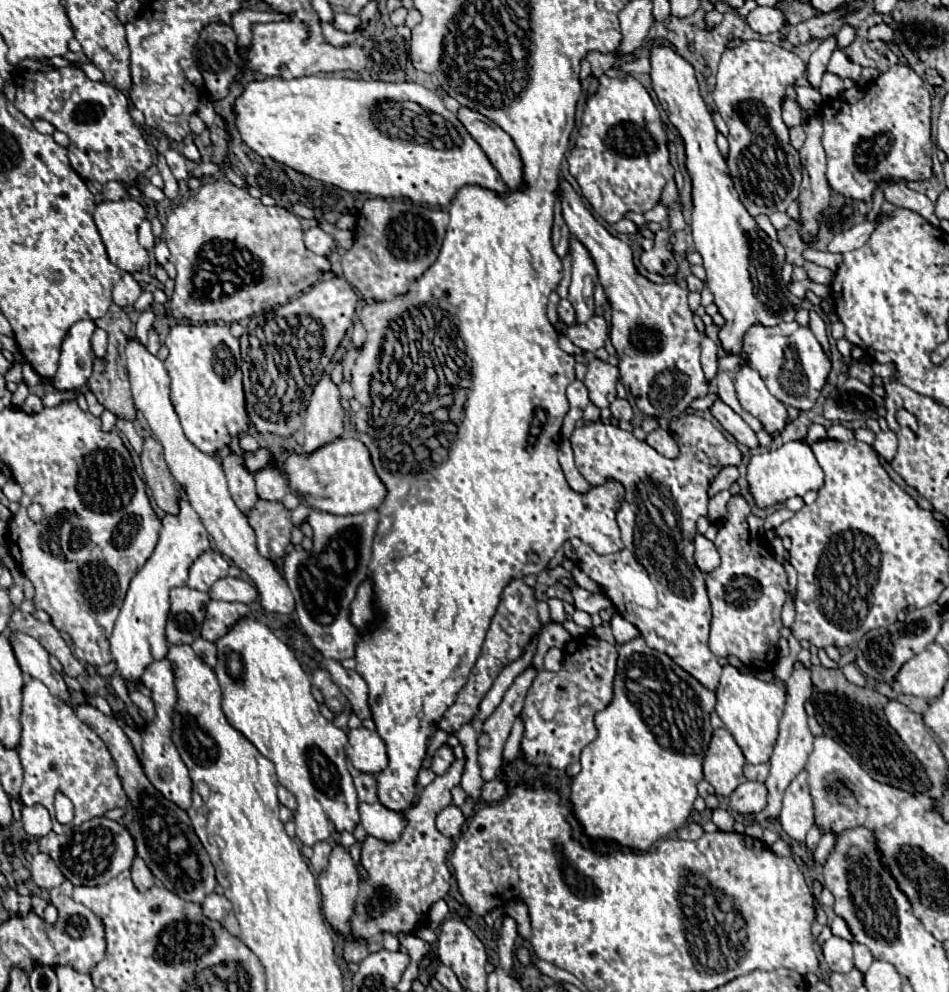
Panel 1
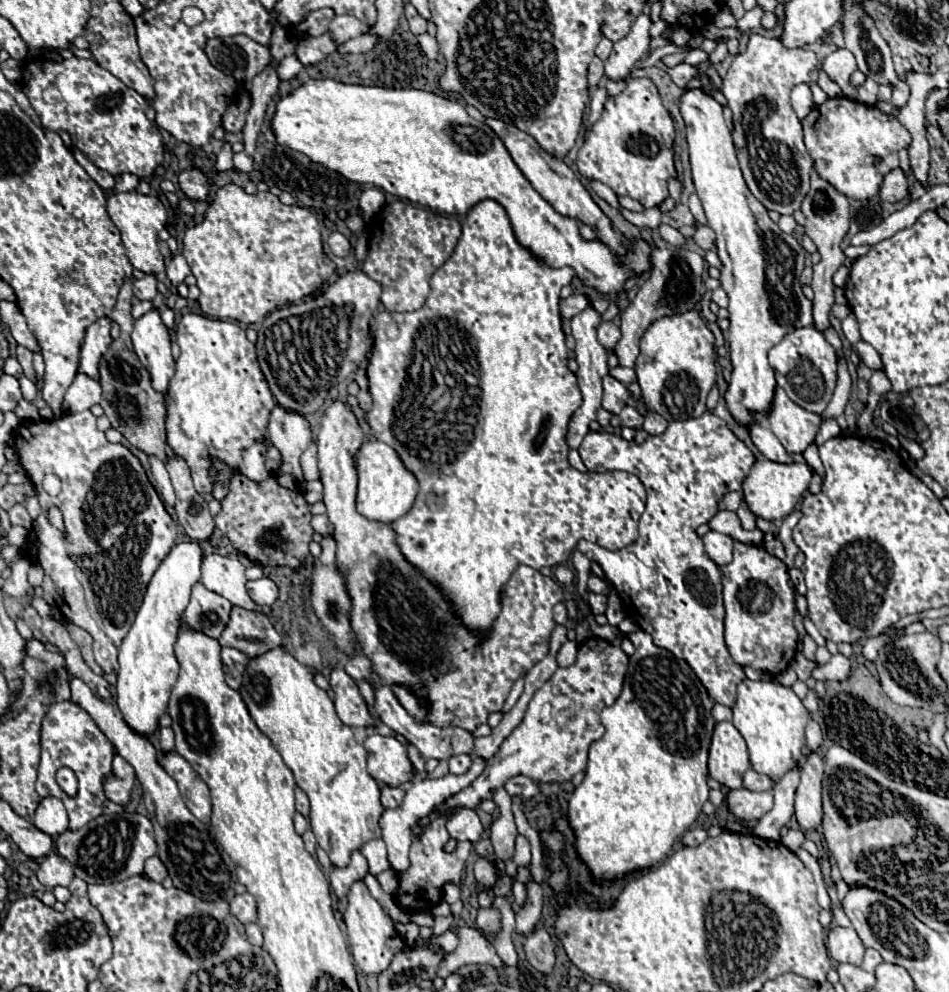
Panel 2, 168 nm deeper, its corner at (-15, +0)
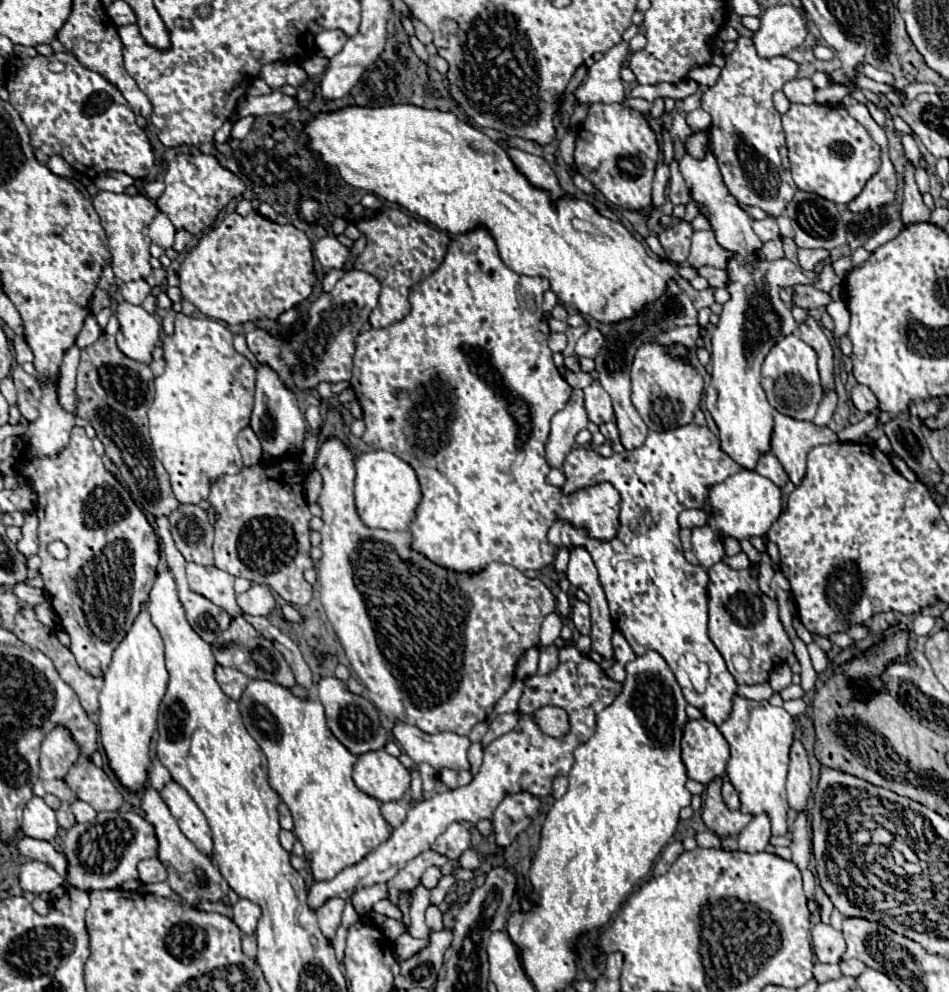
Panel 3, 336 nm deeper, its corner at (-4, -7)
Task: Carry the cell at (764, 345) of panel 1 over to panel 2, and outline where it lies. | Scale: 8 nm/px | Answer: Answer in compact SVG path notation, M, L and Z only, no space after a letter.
M801 327L793 333L787 333L781 343L769 351L769 363L775 369L777 385L791 401L811 413L821 415L825 411L837 383L837 357L823 333L819 333L815 327Z

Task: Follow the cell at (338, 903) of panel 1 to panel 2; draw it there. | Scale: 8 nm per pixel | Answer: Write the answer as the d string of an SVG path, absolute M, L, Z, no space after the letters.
M363 881L353 883L349 895L349 905L345 911L345 925L347 925L347 935L349 935L349 943L351 943L351 953L355 957L357 967L363 971L363 975L379 975L381 971L385 971L391 961L393 955L397 951L407 949L405 941L399 937L399 933L393 927L393 919L383 911L383 907L369 895L367 887Z

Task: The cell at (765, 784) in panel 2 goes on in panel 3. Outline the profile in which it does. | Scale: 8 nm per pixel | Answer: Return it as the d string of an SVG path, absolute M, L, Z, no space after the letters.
M728 776L722 778L722 798L724 798L724 802L726 802L726 806L730 810L738 810L740 808L738 792L736 792L736 788L732 788L732 782L728 780Z

